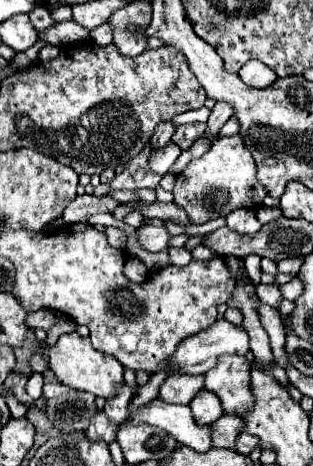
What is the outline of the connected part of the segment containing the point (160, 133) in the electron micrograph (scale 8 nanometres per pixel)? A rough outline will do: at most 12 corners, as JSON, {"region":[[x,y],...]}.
{"region":[[172,122],[156,126],[150,146],[154,150],[170,142],[174,130]]}

